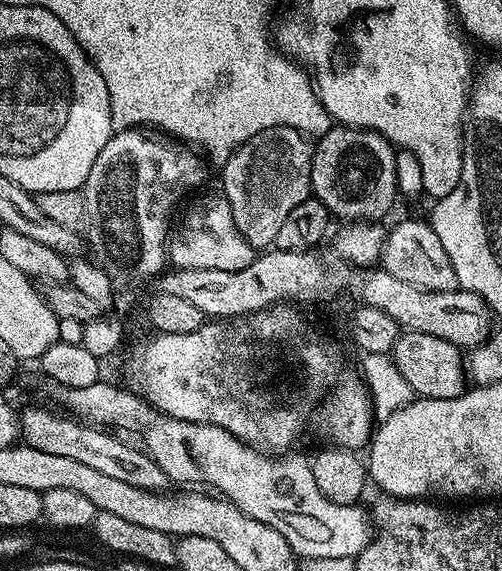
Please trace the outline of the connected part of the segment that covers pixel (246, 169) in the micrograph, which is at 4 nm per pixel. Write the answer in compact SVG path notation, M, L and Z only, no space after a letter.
M274 126L257 132L245 144L241 144L231 153L231 158L221 168L223 174L222 197L227 199L231 206L233 220L237 232L251 246L256 248L274 247L277 240L277 231L281 224L306 198L312 197L311 193L311 151L312 143L308 135L302 134L288 126Z

